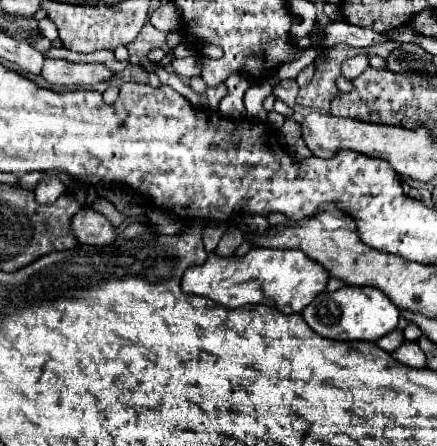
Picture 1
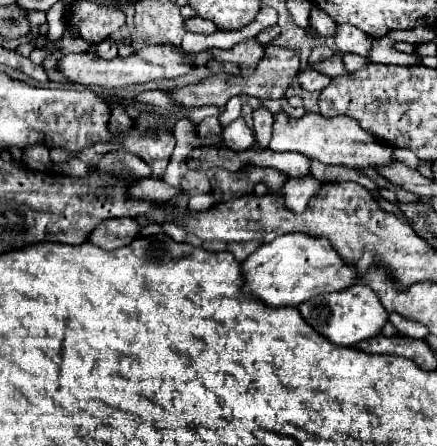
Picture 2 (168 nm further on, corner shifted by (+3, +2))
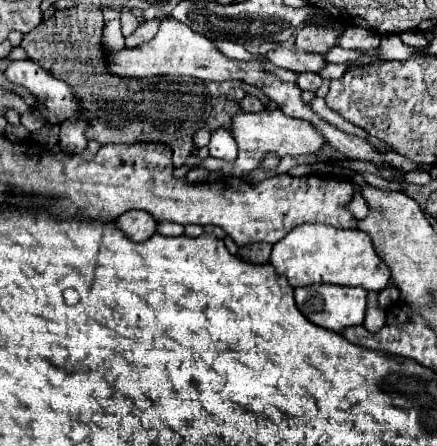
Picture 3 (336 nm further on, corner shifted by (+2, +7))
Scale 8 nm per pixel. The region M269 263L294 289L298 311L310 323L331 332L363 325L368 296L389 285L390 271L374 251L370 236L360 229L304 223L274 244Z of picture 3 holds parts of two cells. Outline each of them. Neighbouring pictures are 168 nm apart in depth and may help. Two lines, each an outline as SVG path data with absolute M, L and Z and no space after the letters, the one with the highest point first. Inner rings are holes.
M304 223L274 244L269 263L277 276L283 276L293 289L331 284L362 287L375 293L389 285L390 271L374 251L370 236L360 229L341 229L319 223Z
M315 284L294 289L294 298L298 311L302 312L310 323L331 332L341 333L345 328L363 325L368 306L369 291L362 287L345 287L331 284Z

